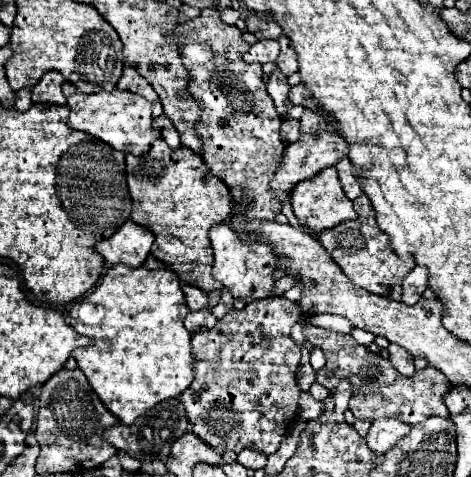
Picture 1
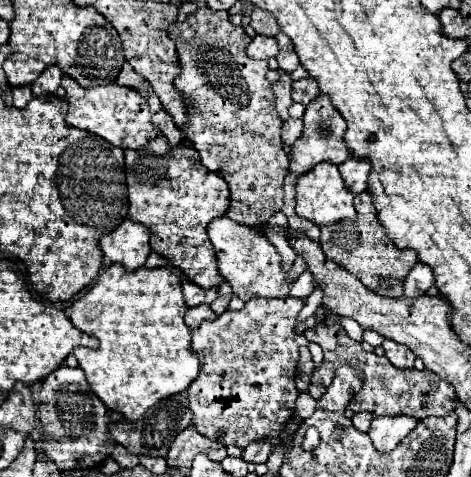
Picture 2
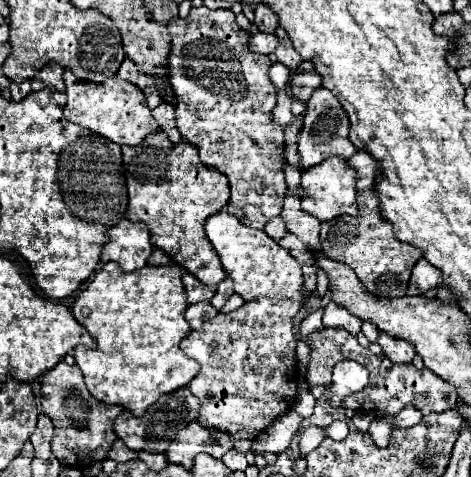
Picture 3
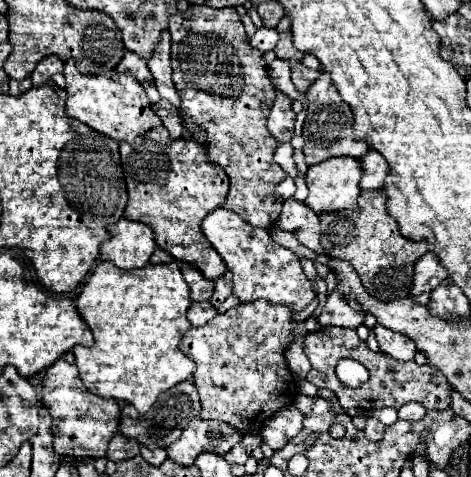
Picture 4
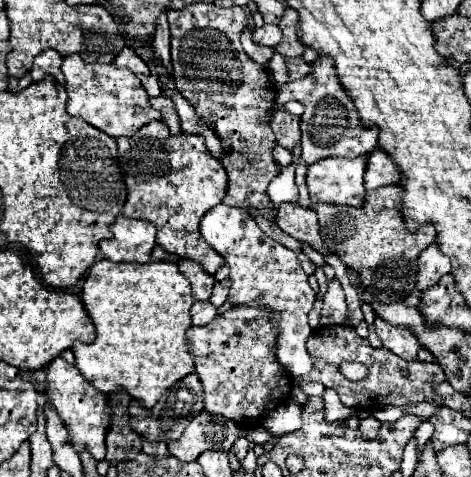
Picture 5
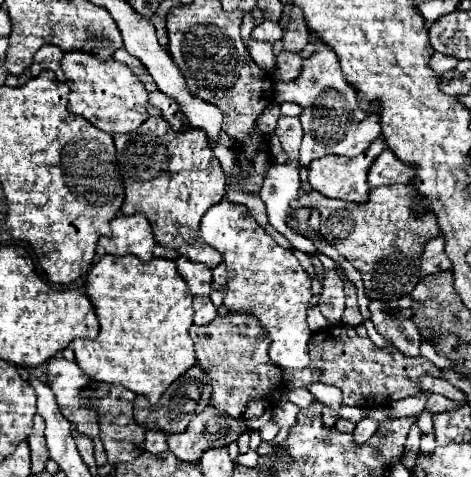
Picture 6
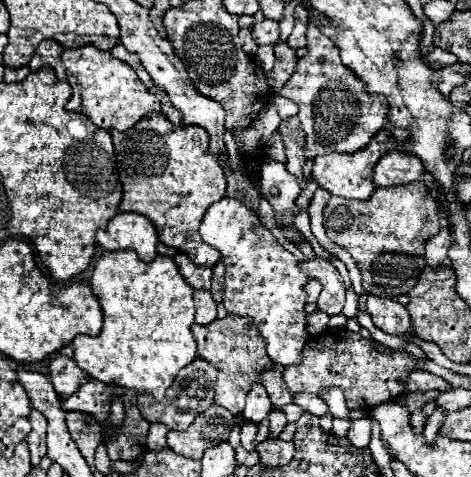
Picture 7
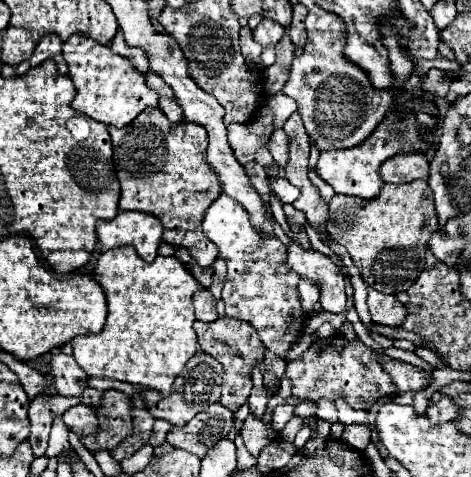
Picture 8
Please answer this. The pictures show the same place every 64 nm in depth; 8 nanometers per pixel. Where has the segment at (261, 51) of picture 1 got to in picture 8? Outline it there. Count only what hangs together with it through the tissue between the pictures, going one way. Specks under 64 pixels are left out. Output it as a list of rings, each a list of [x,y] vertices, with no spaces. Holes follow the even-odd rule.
[[[264,18],[252,34],[254,34],[254,40],[258,44],[262,44],[262,46],[274,46],[284,36],[284,28],[280,24],[276,24],[274,20]]]

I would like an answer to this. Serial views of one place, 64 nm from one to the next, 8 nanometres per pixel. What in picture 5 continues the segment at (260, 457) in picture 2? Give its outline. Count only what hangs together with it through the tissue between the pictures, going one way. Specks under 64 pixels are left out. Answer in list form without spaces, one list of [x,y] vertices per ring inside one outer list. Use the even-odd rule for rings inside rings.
[[[284,402],[280,408],[272,410],[272,414],[266,416],[262,426],[270,432],[272,438],[280,438],[284,434],[296,432],[302,424],[302,406],[296,402]]]

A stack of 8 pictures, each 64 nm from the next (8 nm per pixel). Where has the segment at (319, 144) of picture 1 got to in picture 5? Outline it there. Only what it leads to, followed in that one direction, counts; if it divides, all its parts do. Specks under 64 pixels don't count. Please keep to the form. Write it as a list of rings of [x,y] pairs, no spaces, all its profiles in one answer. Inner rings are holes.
[[[322,56],[318,62],[312,66],[312,74],[306,76],[304,80],[290,82],[278,88],[278,98],[276,100],[298,100],[304,104],[304,114],[302,114],[302,160],[306,164],[314,164],[318,160],[330,158],[330,156],[346,156],[346,158],[356,158],[356,156],[366,156],[378,146],[378,132],[376,128],[364,128],[360,124],[358,112],[352,104],[352,100],[346,96],[344,88],[340,86],[332,60]]]

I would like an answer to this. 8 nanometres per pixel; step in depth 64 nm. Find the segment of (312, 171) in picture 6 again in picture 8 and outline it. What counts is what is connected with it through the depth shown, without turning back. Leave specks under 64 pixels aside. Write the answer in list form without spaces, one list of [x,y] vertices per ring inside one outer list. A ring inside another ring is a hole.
[[[390,112],[382,124],[364,140],[364,144],[348,150],[330,150],[330,152],[320,152],[320,160],[316,164],[318,176],[334,188],[336,194],[346,194],[346,196],[358,196],[358,198],[372,198],[380,192],[382,180],[378,174],[378,168],[384,160],[396,154],[414,154],[426,150],[426,144],[422,144],[422,132],[434,130],[438,126],[438,120],[430,114],[418,114],[412,116],[410,112],[406,116],[398,116],[396,112]],[[424,128],[424,130],[422,130]]]

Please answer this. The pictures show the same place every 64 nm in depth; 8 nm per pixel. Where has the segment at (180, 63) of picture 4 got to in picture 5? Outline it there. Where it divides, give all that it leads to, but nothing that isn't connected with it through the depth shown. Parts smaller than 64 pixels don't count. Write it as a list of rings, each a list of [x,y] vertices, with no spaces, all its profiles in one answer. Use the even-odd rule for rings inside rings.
[[[204,2],[188,4],[182,10],[170,10],[168,24],[172,34],[174,82],[200,118],[214,118],[212,130],[222,140],[222,150],[226,154],[222,166],[230,178],[226,200],[222,202],[242,208],[250,216],[252,210],[258,210],[260,216],[272,220],[276,208],[272,206],[266,188],[282,170],[272,158],[276,138],[268,124],[268,116],[274,110],[276,90],[268,70],[264,72],[264,68],[258,66],[240,44],[246,20],[248,16],[242,8],[220,8]]]

